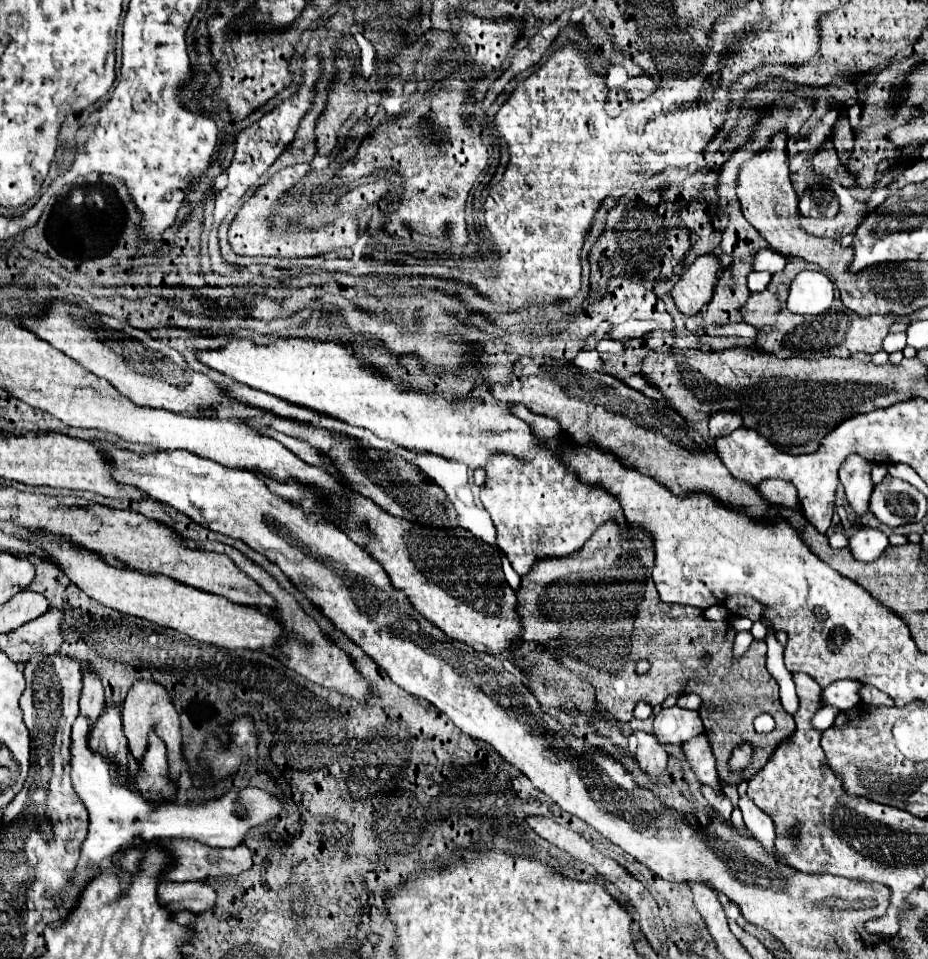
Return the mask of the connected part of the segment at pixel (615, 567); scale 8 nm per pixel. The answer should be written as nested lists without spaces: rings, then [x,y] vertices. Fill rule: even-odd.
[[[610,519],[610,523],[604,523],[574,555],[538,561],[534,571],[522,577],[522,587],[516,591],[518,611],[524,619],[526,643],[538,641],[540,645],[546,645],[550,655],[558,657],[570,671],[578,671],[580,677],[588,679],[596,687],[600,707],[618,723],[630,721],[636,703],[642,699],[650,705],[660,705],[672,693],[700,695],[702,707],[698,713],[714,747],[718,775],[724,775],[724,755],[732,755],[732,751],[744,743],[752,745],[752,761],[756,761],[756,765],[766,763],[778,743],[790,737],[796,729],[792,715],[786,713],[780,703],[778,683],[766,669],[766,643],[752,641],[748,651],[740,659],[734,659],[732,645],[736,631],[730,627],[730,623],[726,623],[724,635],[724,623],[704,619],[702,609],[662,603],[650,575],[654,567],[654,543],[650,543],[650,539],[642,539],[644,531],[634,531],[634,527],[628,525],[626,531],[622,531],[622,527]],[[704,655],[710,655],[710,663],[702,663]],[[640,659],[648,659],[652,663],[650,673],[642,677],[634,671],[634,665]],[[760,713],[772,715],[776,721],[776,729],[768,735],[760,735],[752,727],[754,715]]]

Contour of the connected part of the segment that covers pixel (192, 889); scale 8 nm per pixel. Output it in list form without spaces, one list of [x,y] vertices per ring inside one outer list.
[[[160,881],[158,885],[158,903],[162,903],[170,913],[178,911],[190,911],[200,913],[214,905],[216,891],[202,883],[172,883],[172,881]]]

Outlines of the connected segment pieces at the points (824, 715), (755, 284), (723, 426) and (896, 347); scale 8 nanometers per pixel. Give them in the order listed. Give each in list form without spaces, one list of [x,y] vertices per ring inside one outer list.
[[[822,707],[822,709],[812,717],[812,719],[814,719],[812,723],[814,723],[820,731],[826,731],[826,729],[834,723],[834,719],[836,719],[838,713],[840,713],[840,711],[838,711],[836,707]]]
[[[752,271],[752,273],[748,273],[748,289],[750,289],[752,293],[764,291],[766,285],[770,283],[770,279],[772,279],[770,273],[756,273],[756,271]]]
[[[714,413],[710,417],[710,435],[712,437],[718,437],[718,435],[724,435],[724,433],[732,433],[736,429],[742,427],[742,417],[738,413]]]
[[[890,333],[884,339],[884,351],[886,353],[894,353],[894,351],[902,351],[906,347],[906,333]]]

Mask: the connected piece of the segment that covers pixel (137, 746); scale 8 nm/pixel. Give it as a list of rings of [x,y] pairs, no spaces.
[[[136,681],[134,687],[128,691],[128,697],[124,701],[124,709],[122,709],[122,729],[124,735],[128,739],[128,749],[130,755],[142,763],[146,747],[148,747],[148,735],[156,733],[168,749],[168,763],[170,763],[170,773],[174,779],[174,783],[178,783],[180,773],[182,773],[182,747],[180,747],[180,721],[178,721],[178,713],[174,709],[174,705],[170,703],[170,695],[166,693],[166,689],[158,683],[152,681]]]

